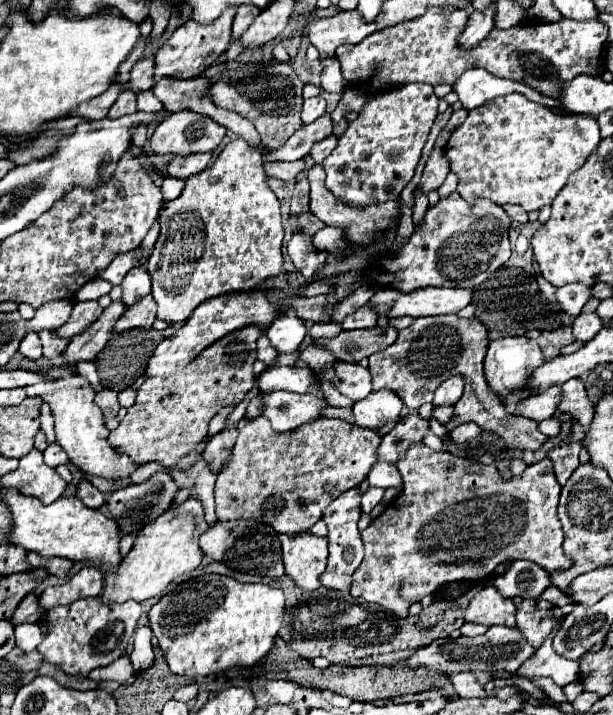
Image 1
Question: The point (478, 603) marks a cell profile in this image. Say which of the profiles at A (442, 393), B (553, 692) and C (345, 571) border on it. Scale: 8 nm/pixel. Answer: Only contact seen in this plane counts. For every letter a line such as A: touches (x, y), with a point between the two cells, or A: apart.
A: apart
B: apart
C: apart

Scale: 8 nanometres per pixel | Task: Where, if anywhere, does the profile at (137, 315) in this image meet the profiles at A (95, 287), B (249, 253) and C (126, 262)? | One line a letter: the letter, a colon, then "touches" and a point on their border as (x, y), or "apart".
A: apart
B: touches (156, 304)
C: apart

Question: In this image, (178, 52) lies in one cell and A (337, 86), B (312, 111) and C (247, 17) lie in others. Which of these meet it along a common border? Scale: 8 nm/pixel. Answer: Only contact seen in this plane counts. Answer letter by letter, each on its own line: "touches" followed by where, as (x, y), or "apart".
A: apart
B: apart
C: touches (231, 24)

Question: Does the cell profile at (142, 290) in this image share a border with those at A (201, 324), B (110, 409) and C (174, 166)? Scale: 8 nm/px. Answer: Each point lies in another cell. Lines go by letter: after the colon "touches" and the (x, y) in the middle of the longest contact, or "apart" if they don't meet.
A: apart
B: apart
C: apart

